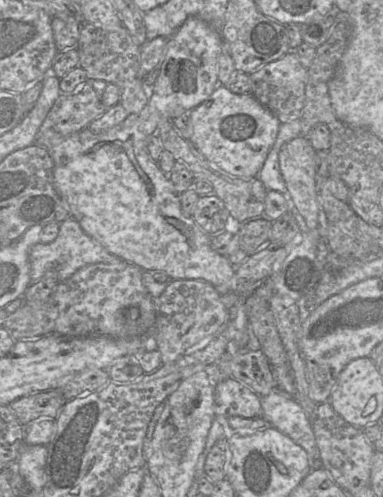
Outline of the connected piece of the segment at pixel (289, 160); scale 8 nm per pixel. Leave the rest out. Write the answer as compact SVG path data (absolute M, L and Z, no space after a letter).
M300 136L281 147L278 159L281 175L297 212L302 217L308 230L316 230L320 209L319 195L315 183L316 150L308 138Z

